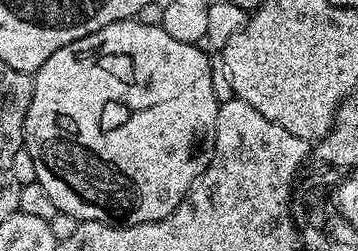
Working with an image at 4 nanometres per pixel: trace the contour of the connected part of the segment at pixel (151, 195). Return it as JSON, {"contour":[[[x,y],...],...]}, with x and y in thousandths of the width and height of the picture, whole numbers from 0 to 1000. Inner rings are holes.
{"contour":[[[394,76],[324,84],[232,155],[209,155],[187,171],[187,187],[165,187],[120,267],[109,267],[92,307],[92,375],[87,426],[70,478],[70,570],[64,590],[98,645],[101,725],[115,733],[134,789],[154,809],[159,845],[184,849],[215,869],[218,884],[274,880],[291,896],[385,896],[450,880],[500,825],[500,809],[522,777],[522,761],[545,729],[595,625],[595,558],[601,538],[601,474],[612,382],[595,343],[595,275],[584,263],[587,215],[559,175],[500,167],[466,139],[447,96],[402,100]]]}

